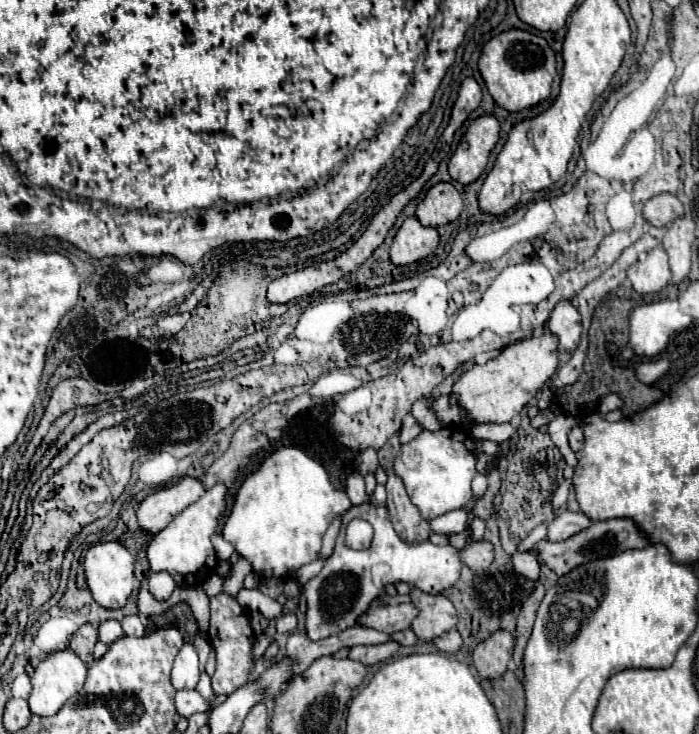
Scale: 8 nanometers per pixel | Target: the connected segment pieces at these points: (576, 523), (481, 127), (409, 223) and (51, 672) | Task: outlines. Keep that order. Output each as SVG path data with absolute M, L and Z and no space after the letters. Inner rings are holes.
M563 512L547 526L547 540L549 542L563 542L569 536L585 530L591 526L591 520L581 512Z
M479 116L473 120L449 160L449 174L459 184L475 182L487 168L489 154L499 140L499 122L495 116Z
M409 216L399 228L391 244L391 262L395 266L413 264L427 258L439 246L439 234L435 228L425 228L415 216Z
M61 650L49 654L45 660L39 662L31 676L31 696L29 696L29 708L37 716L53 716L71 696L75 696L85 682L87 666L85 662L73 652L73 650Z

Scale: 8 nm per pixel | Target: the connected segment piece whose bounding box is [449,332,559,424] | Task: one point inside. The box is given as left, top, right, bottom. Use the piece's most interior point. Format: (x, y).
(494, 392)

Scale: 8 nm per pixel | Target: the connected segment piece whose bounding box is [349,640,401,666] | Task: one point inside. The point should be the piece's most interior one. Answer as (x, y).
(368, 655)

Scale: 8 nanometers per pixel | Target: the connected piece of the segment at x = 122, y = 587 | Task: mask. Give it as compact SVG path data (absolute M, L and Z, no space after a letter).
M101 542L93 548L89 548L83 568L85 568L85 576L87 576L87 586L99 606L117 610L127 604L127 600L133 592L135 558L119 542Z

